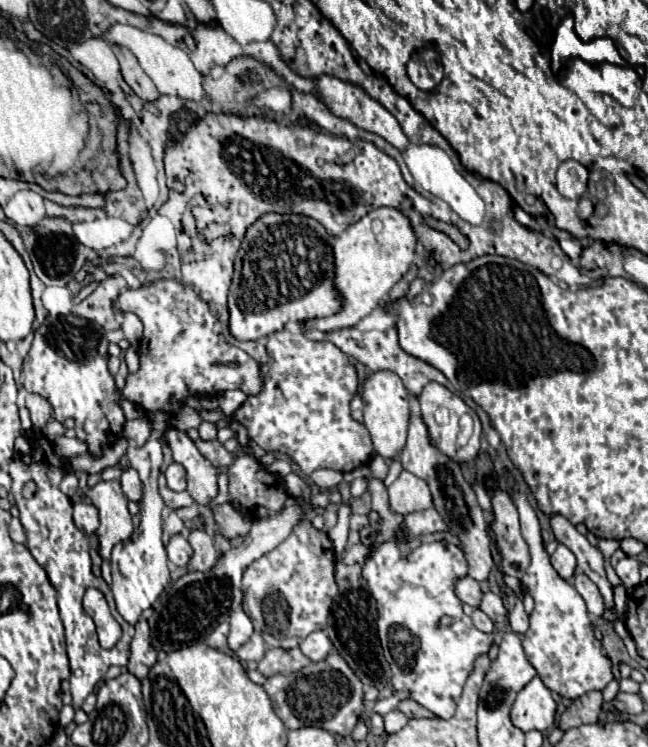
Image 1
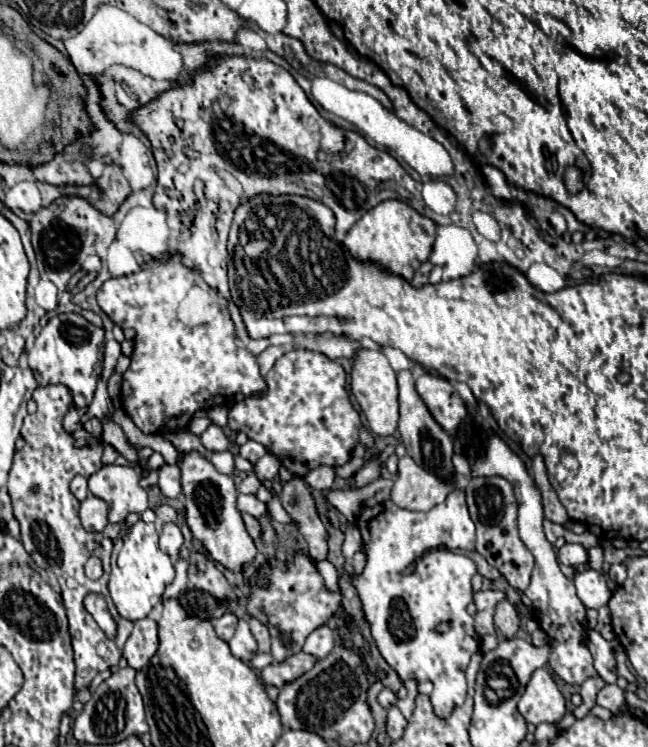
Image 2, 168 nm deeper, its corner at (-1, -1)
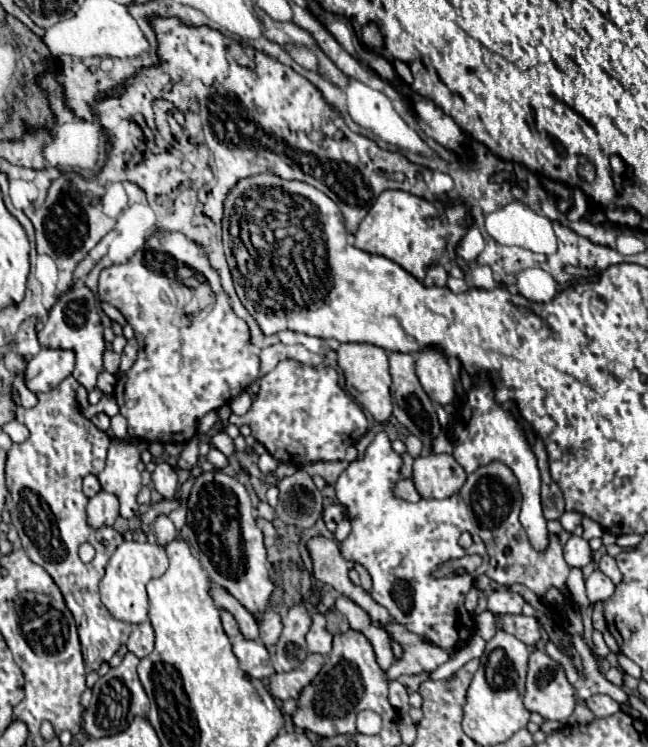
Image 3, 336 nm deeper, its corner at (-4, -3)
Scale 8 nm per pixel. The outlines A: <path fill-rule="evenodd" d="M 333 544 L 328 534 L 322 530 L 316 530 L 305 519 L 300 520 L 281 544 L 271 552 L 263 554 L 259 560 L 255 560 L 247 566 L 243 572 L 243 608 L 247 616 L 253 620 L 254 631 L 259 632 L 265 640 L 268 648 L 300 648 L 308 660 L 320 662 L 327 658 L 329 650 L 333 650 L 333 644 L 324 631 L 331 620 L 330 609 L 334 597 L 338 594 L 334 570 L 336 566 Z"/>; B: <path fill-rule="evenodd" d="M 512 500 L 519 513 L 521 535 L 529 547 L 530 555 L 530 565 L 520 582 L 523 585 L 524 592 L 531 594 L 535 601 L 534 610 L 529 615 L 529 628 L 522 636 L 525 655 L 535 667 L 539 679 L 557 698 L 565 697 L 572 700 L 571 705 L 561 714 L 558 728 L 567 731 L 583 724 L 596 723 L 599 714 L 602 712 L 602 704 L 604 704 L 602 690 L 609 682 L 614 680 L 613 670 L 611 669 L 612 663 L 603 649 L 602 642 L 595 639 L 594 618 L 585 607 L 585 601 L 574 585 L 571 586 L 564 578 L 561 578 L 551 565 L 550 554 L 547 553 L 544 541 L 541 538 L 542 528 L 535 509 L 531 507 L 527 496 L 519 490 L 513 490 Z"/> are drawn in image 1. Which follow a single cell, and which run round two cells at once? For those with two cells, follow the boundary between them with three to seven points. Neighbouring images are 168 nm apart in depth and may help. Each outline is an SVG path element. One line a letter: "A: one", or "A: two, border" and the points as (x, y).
A: two, border (323, 630), (314, 630), (298, 646)
B: two, border (601, 691), (586, 691), (581, 696), (579, 695), (572, 700)

